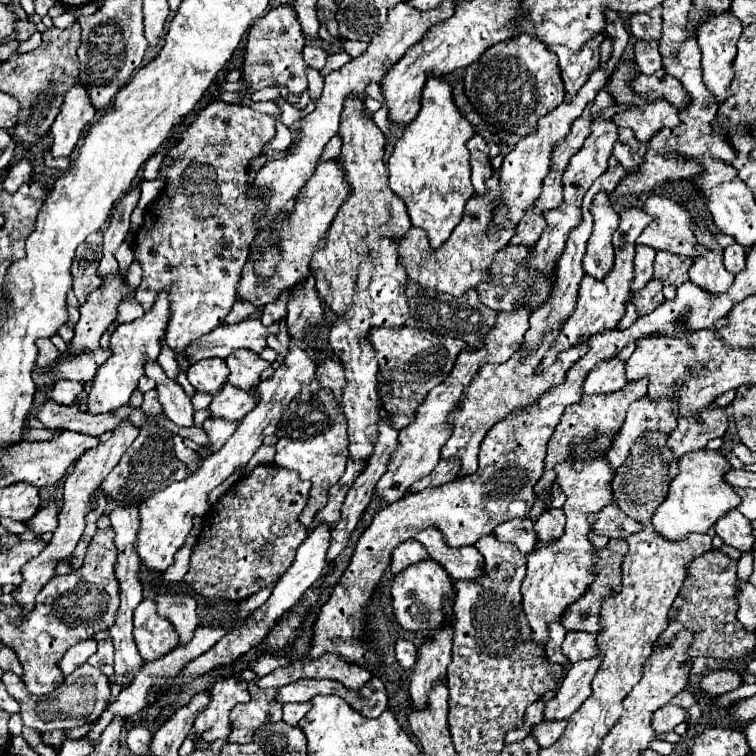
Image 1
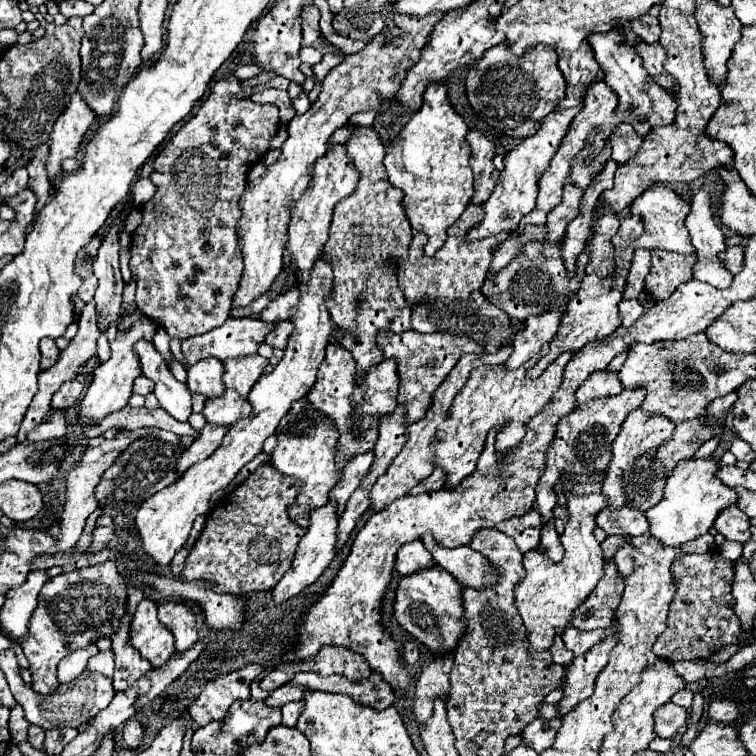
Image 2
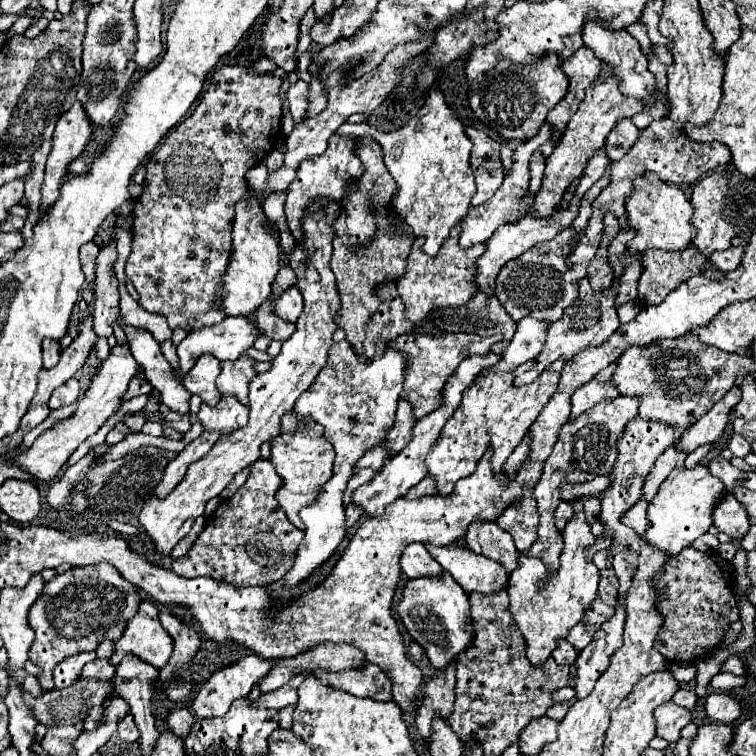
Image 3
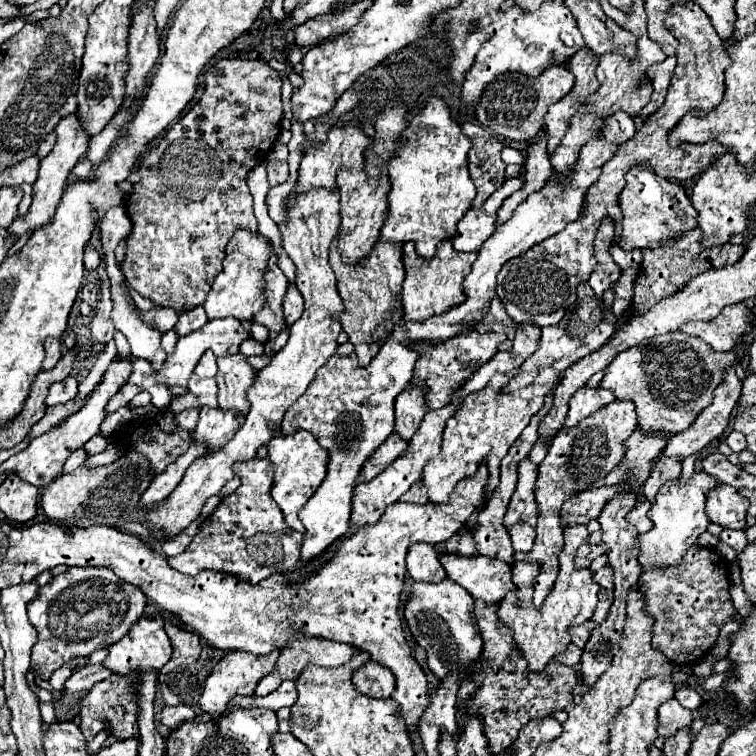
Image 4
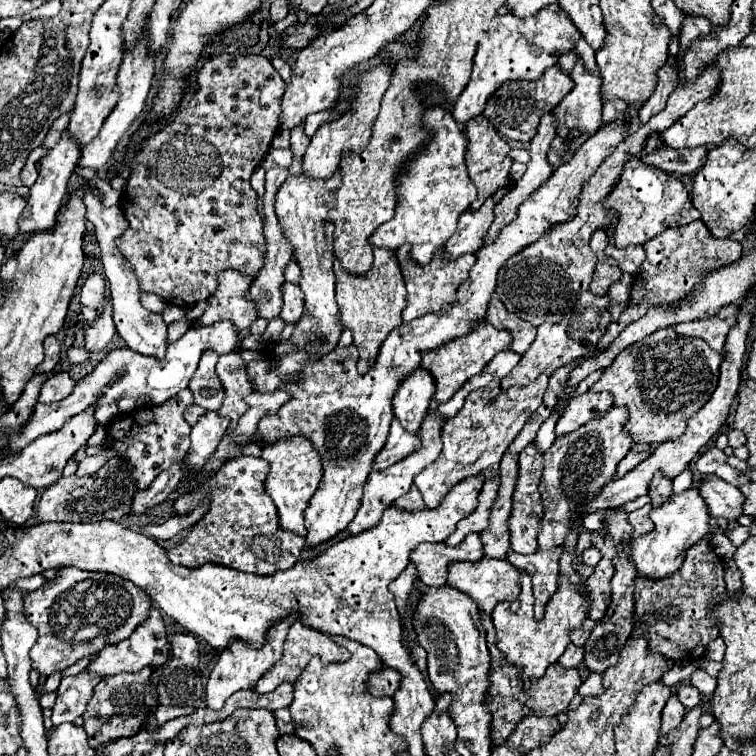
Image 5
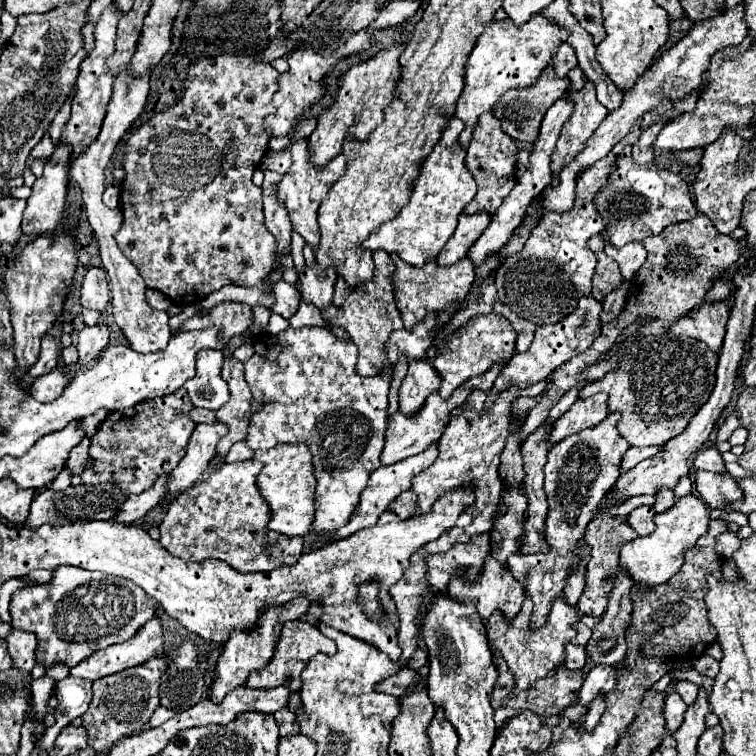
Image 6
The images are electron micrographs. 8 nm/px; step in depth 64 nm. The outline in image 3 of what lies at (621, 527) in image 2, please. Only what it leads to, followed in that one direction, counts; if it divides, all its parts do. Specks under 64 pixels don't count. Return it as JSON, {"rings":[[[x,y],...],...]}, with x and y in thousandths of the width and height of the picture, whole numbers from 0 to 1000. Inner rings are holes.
{"rings":[[[847,659],[831,677],[825,677],[825,683],[820,685],[823,693],[833,696],[844,709],[852,709],[852,704],[857,701],[857,685],[854,685],[854,669],[857,664],[852,659]]]}

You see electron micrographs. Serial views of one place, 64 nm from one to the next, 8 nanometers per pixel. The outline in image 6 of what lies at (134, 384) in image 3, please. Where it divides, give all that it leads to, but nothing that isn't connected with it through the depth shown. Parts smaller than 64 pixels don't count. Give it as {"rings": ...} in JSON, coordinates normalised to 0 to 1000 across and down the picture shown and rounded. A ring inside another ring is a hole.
{"rings":[[[130,542],[130,545],[124,545],[122,550],[111,553],[111,561],[108,561],[108,566],[116,571],[116,577],[122,577],[122,574],[127,571],[127,566],[135,561],[135,556],[138,556],[143,548],[146,548],[146,542]]]}

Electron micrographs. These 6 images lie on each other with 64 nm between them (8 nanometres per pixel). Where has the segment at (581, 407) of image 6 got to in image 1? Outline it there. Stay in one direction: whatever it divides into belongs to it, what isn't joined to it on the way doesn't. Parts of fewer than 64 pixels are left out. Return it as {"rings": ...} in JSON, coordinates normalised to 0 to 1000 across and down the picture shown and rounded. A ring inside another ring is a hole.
{"rings":[[[817,471],[788,481],[788,487],[783,487],[783,492],[778,492],[772,503],[772,521],[804,521],[825,513],[828,508],[825,484],[828,479],[820,476]]]}

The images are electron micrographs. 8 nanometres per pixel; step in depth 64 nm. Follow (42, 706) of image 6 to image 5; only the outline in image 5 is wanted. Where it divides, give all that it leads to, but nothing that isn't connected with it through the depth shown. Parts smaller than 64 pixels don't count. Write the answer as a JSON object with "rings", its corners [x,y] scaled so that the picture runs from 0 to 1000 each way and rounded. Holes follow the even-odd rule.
{"rings":[[[71,889],[69,894],[63,894],[61,897],[61,902],[56,905],[56,907],[50,907],[50,921],[56,921],[58,915],[69,915],[69,913],[74,913],[74,907],[79,905],[79,899],[82,899],[82,889]]]}

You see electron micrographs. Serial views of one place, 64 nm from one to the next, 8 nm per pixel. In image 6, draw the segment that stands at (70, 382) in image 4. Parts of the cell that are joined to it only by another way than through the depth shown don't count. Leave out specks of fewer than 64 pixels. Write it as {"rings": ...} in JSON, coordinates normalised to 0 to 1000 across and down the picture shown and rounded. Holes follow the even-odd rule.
{"rings":[[[69,489],[66,495],[48,500],[48,505],[42,511],[42,526],[50,532],[69,532],[77,524],[82,524],[90,505],[93,503],[82,489]]]}

